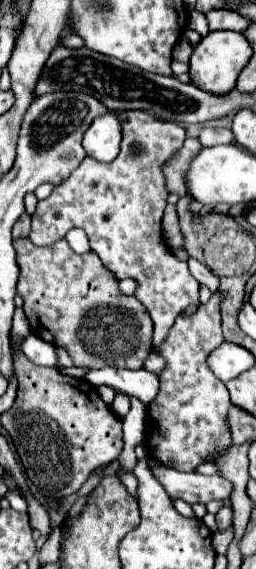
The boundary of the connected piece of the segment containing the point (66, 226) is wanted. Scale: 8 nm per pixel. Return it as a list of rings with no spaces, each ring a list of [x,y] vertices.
[[[123,112],[123,142],[121,152],[113,162],[99,162],[90,156],[86,156],[81,166],[77,166],[71,176],[57,188],[53,188],[51,196],[41,200],[37,204],[33,218],[33,228],[29,234],[29,240],[35,246],[53,246],[57,240],[65,238],[65,234],[71,228],[83,228],[89,236],[91,250],[101,258],[105,268],[117,278],[133,278],[137,282],[135,298],[149,310],[155,334],[153,334],[153,352],[145,360],[143,370],[159,376],[167,368],[167,360],[159,354],[159,346],[165,342],[175,318],[191,304],[199,300],[199,282],[191,276],[187,262],[173,256],[169,246],[163,242],[161,236],[161,216],[167,206],[169,190],[165,186],[163,168],[169,162],[171,156],[175,156],[183,142],[185,142],[185,130],[183,128],[171,128],[173,124],[161,122],[153,118],[147,112]]]

